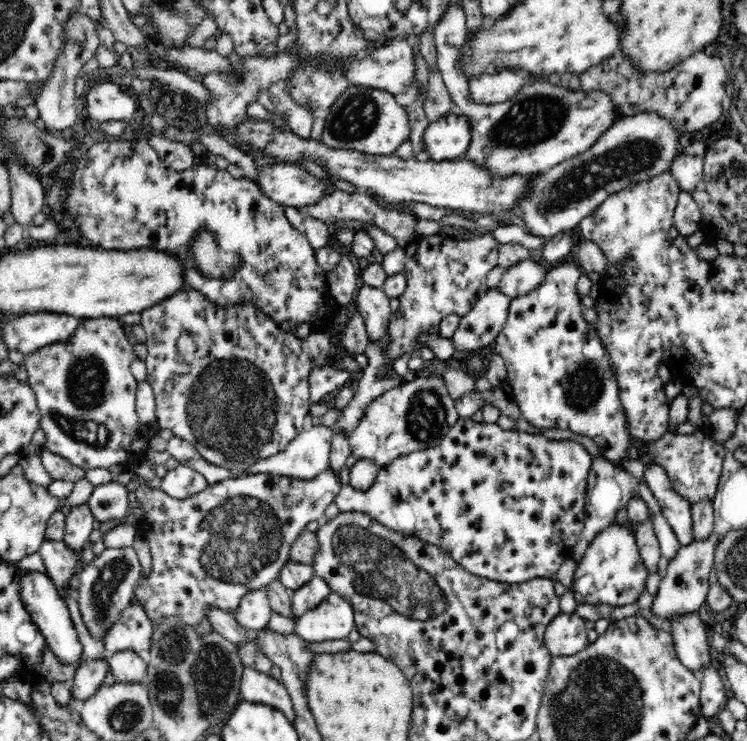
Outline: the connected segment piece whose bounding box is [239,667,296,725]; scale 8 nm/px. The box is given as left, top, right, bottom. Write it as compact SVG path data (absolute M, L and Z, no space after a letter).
M249 667L243 669L239 684L241 698L257 704L266 704L284 713L294 725L296 713L287 688L278 683L270 674L254 671Z

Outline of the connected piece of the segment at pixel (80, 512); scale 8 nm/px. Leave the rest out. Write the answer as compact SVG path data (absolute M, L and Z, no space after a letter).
M86 504L71 505L65 509L65 534L64 541L73 550L82 550L81 546L89 538L92 529L97 526L94 514Z

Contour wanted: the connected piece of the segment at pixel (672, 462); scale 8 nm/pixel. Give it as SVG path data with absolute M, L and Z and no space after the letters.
M710 426L697 429L689 436L668 431L659 440L654 441L653 462L664 468L674 491L690 505L701 501L713 503L720 485L720 476L723 474L725 455L725 447L712 439Z

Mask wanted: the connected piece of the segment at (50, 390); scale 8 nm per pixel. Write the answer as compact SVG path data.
M98 317L81 319L67 339L25 355L22 366L28 374L26 383L36 397L39 429L46 437L45 447L85 472L96 468L108 469L112 465L130 466L133 469L146 460L148 444L140 442L140 421L134 406L137 381L130 373L130 364L135 358L133 345L118 318Z

